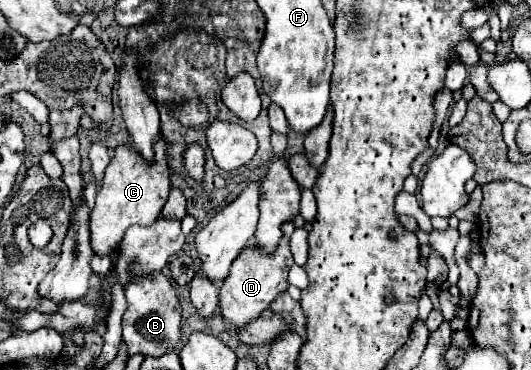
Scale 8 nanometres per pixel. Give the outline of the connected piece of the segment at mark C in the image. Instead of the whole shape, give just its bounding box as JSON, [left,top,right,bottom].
[90,135,170,255]

